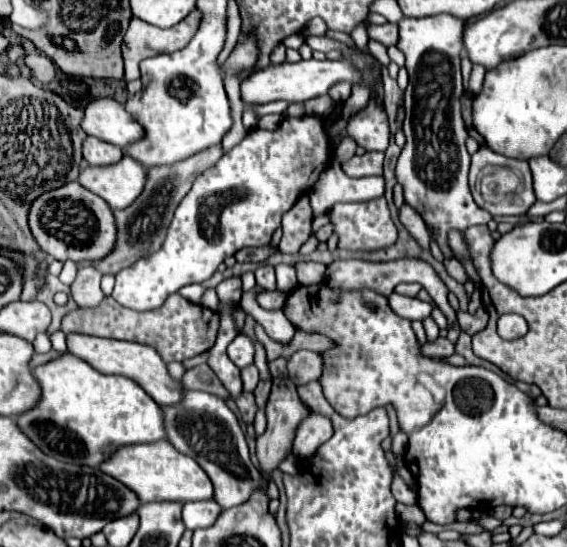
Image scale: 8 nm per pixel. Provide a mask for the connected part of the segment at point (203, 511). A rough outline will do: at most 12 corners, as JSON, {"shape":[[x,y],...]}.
{"shape":[[215,501],[183,505],[185,529],[209,527],[221,513]]}

